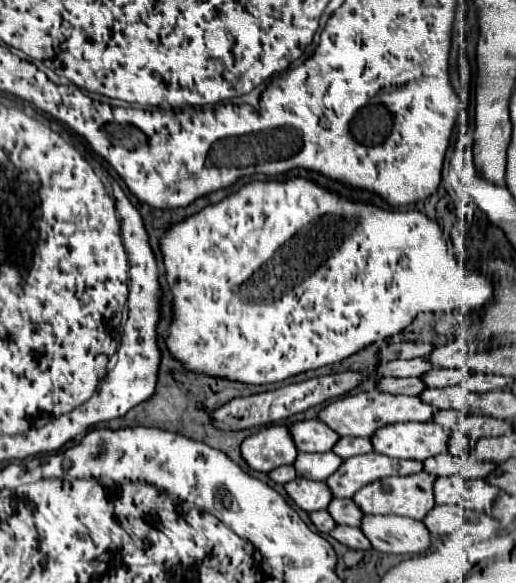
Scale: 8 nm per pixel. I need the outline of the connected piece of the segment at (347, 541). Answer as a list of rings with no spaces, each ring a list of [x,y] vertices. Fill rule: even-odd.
[[[336,526],[336,528],[330,532],[330,536],[332,536],[334,540],[338,540],[340,544],[344,544],[344,546],[348,546],[348,548],[354,548],[354,550],[368,550],[368,548],[372,548],[370,542],[368,542],[368,538],[366,538],[364,534],[360,534],[360,532],[362,532],[360,528]]]

